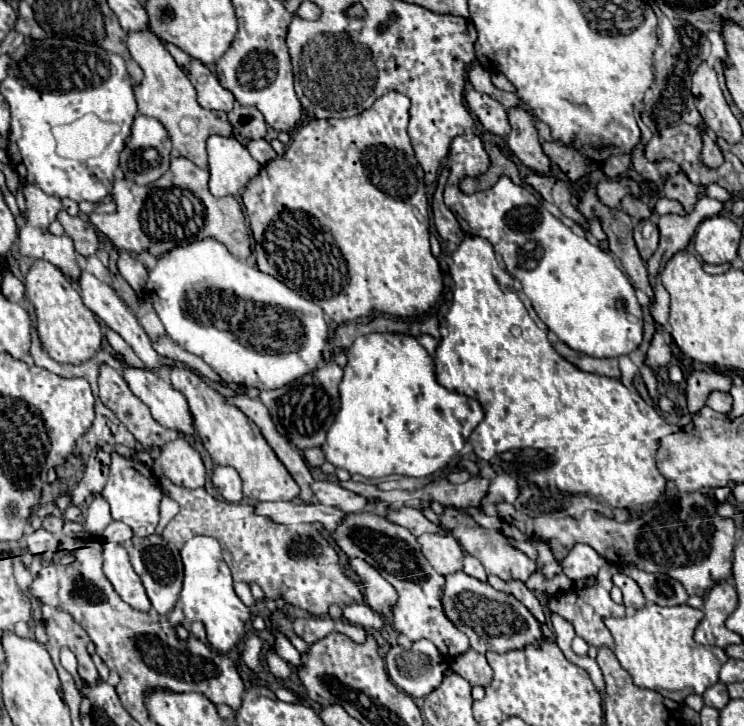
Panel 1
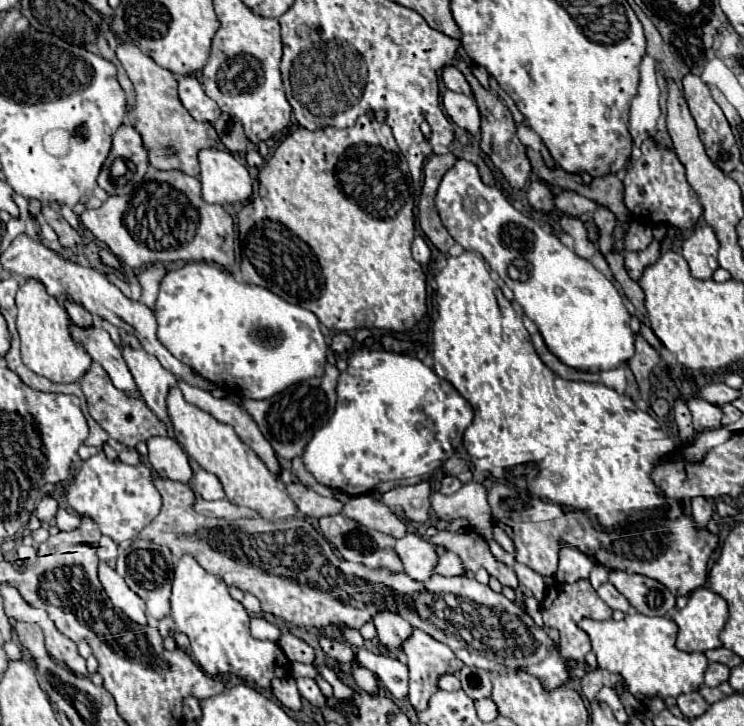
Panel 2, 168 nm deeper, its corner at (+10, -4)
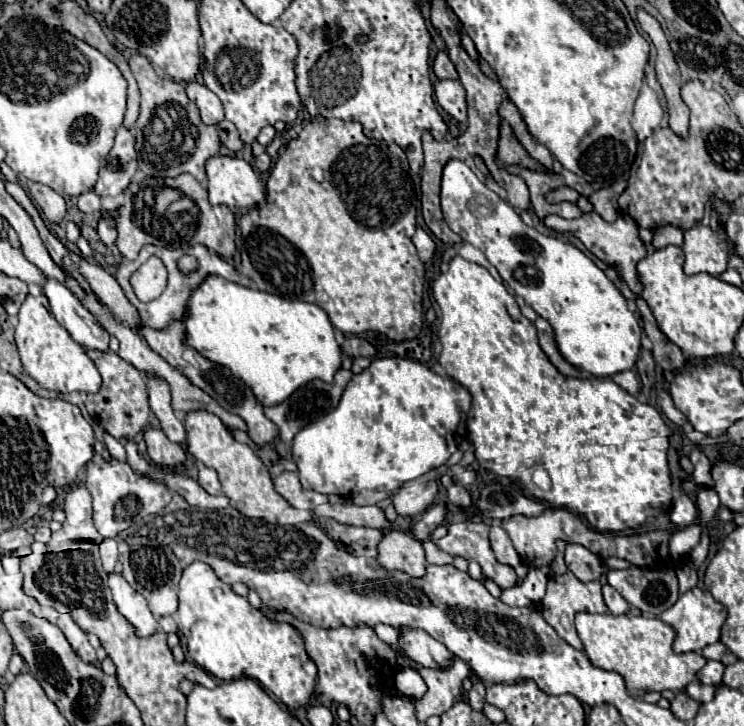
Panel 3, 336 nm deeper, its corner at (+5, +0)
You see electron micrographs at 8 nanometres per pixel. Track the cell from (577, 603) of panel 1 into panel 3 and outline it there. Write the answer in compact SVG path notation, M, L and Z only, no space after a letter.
M565 572L563 576L551 576L549 578L549 584L547 584L547 594L545 598L541 600L541 614L543 618L557 630L557 634L569 644L573 646L575 650L583 650L583 642L579 640L577 632L575 632L575 624L573 624L573 618L577 612L601 612L601 614L607 614L607 604L603 600L603 594L601 594L601 582L599 580L593 580L593 582L581 582L575 574L571 572Z

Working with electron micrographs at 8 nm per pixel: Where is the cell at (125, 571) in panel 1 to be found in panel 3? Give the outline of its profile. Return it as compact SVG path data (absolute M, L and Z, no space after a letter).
M111 572L109 574L109 588L113 592L113 602L117 604L117 610L137 628L139 636L149 636L155 630L159 630L157 620L153 618L147 600L135 592L121 574Z

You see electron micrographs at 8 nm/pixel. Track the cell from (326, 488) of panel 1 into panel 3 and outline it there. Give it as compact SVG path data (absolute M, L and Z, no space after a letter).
M283 472L281 476L275 478L275 490L295 508L305 508L305 510L313 510L319 504L329 502L327 496L319 494L319 492L311 492L311 490L303 490L303 486L299 484L299 478L295 472Z

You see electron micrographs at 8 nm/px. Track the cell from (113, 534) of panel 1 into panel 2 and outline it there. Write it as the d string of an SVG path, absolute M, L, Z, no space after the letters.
M102 536L100 544L96 548L96 554L98 554L100 562L112 562L116 558L116 544L108 536Z

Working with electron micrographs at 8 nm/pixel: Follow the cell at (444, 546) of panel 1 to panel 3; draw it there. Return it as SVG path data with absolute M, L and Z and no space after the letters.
M391 530L383 536L379 544L379 556L383 568L387 570L403 570L409 576L423 576L427 568L423 544L415 540L413 534Z

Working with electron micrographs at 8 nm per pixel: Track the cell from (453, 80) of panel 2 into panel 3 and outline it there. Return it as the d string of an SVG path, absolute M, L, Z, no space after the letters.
M439 52L433 64L433 72L437 74L437 78L441 80L459 80L459 74L455 72L455 66L451 64L451 60L447 58L447 54Z

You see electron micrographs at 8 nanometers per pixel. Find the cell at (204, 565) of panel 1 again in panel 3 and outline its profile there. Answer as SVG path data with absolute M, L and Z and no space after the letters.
M193 562L183 570L181 582L179 582L179 630L185 636L187 642L187 654L189 660L193 660L197 666L207 670L211 676L219 680L235 680L235 678L253 678L257 680L265 690L275 694L287 708L305 706L309 702L309 696L315 686L317 668L315 662L309 658L303 646L303 638L295 628L289 624L277 624L271 622L267 616L263 616L259 610L255 610L245 596L239 596L233 592L229 584L223 584L213 568L205 562Z

